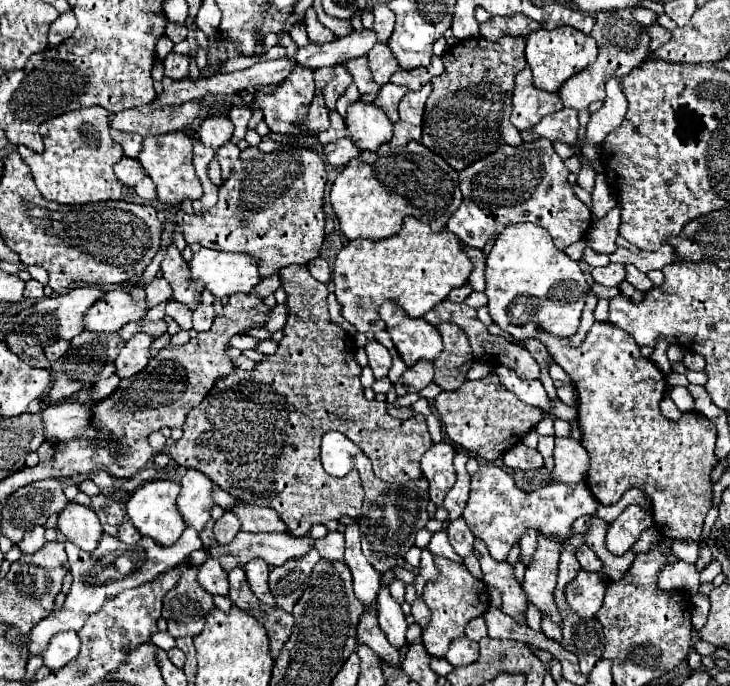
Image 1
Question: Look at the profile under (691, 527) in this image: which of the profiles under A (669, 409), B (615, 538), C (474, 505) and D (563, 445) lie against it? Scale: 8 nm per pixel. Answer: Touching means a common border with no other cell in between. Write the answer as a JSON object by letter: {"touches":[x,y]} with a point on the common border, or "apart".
{"A":{"touches":[663,414]},"B":{"touches":[652,516]},"C":{"touches":[592,493]},"D":{"touches":[588,460]}}

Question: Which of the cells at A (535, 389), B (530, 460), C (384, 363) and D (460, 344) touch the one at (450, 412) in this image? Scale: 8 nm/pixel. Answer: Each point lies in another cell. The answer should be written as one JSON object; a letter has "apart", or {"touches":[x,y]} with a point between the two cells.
{"A":{"touches":[515,393]},"B":{"touches":[510,447]},"C":"apart","D":{"touches":[455,389]}}

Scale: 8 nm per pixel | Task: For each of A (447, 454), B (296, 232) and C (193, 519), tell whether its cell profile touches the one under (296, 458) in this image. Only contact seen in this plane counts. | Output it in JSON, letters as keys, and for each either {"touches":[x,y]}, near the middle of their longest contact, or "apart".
{"A":{"touches":[421,458]},"B":{"touches":[290,265]},"C":{"touches":[202,472]}}

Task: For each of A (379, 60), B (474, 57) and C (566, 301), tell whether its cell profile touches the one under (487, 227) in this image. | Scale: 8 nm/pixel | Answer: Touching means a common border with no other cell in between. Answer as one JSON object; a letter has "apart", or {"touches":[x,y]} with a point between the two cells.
{"A":"apart","B":{"touches":[491,153]},"C":{"touches":[537,225]}}

